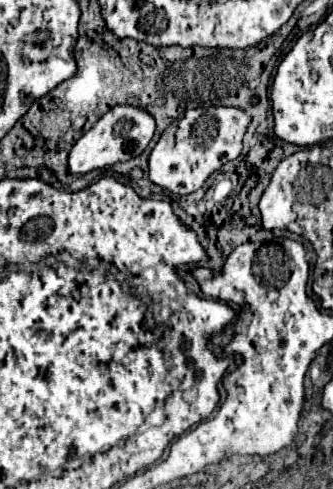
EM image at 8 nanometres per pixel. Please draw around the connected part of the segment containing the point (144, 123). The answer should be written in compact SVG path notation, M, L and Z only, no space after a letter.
M117 105L109 113L105 113L85 135L81 135L81 139L77 139L77 143L69 153L69 173L79 175L111 167L121 161L129 161L145 151L145 147L153 139L153 133L155 133L155 119L147 111L141 111L139 107Z

